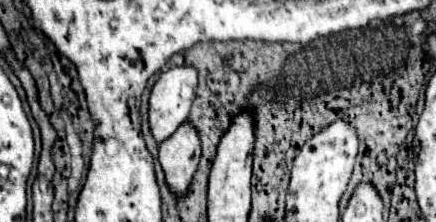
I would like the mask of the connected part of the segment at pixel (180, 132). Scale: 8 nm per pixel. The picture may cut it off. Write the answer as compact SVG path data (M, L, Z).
M183 123L175 131L175 135L161 143L159 163L165 171L165 181L173 195L187 195L199 157L201 157L199 135L187 123Z

